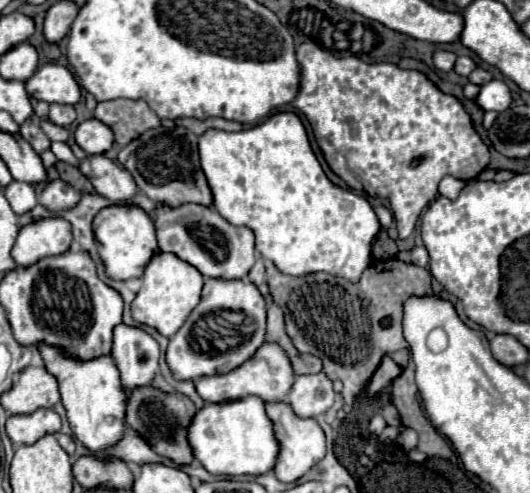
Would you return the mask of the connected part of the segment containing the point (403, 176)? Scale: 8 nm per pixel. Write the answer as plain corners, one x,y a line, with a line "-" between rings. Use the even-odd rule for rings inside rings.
313,41
297,47
301,67
301,87
293,101
309,121
325,161
335,165
335,173
347,173
355,181
355,191
389,201
395,215
399,237
409,237
421,211
437,197
437,185
445,175
469,181
489,163
489,147
471,125
471,117
453,97
441,93
423,73
399,69
393,63
363,63
357,57
335,57

